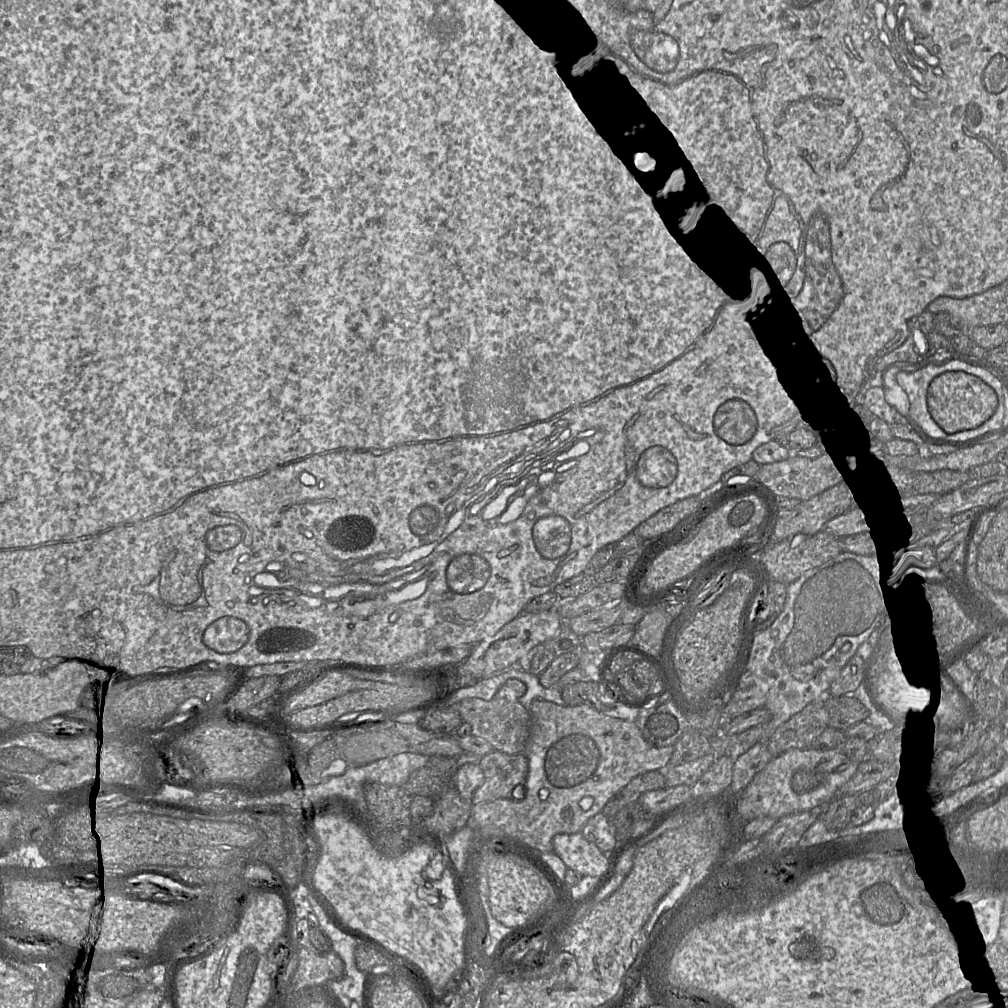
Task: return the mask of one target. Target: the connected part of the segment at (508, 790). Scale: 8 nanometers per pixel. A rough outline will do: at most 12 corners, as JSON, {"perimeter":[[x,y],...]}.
{"perimeter":[[499,750],[479,760],[484,782],[472,805],[511,798],[524,784],[524,753]]}

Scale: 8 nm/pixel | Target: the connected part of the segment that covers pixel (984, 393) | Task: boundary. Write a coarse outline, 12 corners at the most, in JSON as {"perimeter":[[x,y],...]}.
{"perimeter":[[963,371],[927,389],[946,433],[974,429],[997,410],[994,389]]}

